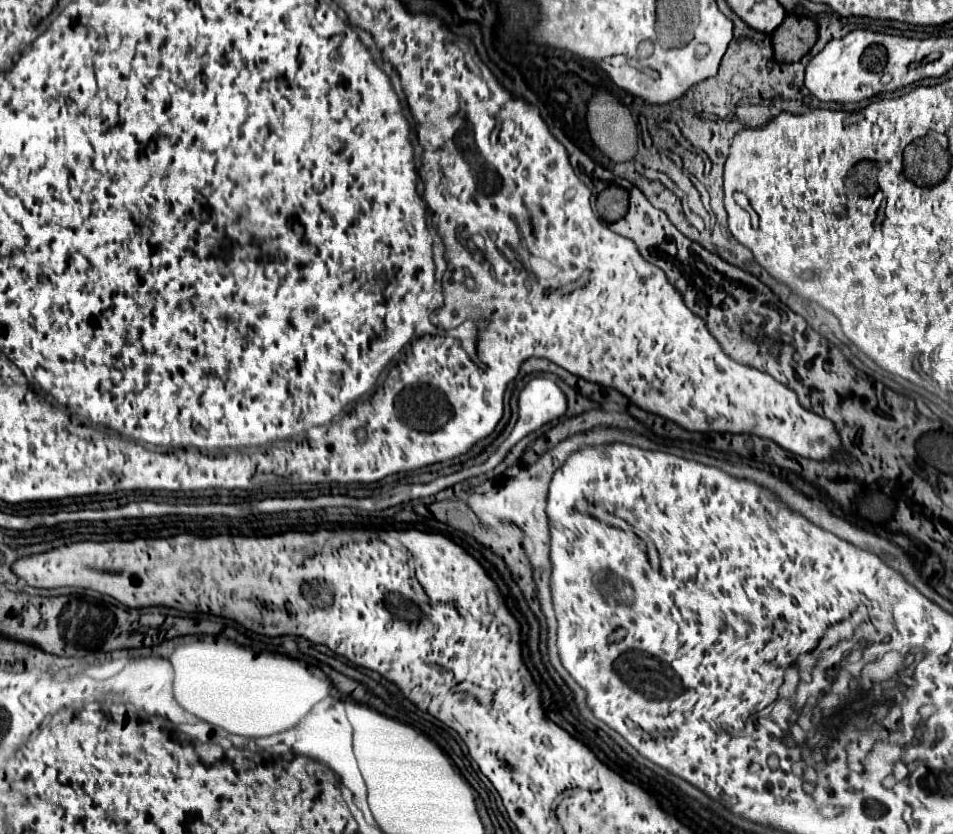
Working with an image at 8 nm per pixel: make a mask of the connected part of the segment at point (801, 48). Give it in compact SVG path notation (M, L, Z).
M786 15L782 25L776 29L776 43L772 33L774 57L780 63L800 61L818 41L818 25L810 17Z

